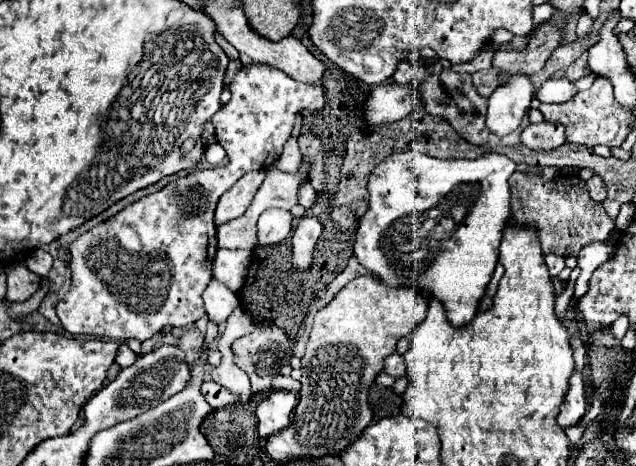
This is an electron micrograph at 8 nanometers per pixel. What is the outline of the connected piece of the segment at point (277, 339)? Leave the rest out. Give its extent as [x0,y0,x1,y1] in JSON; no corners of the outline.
[233,322,295,394]

